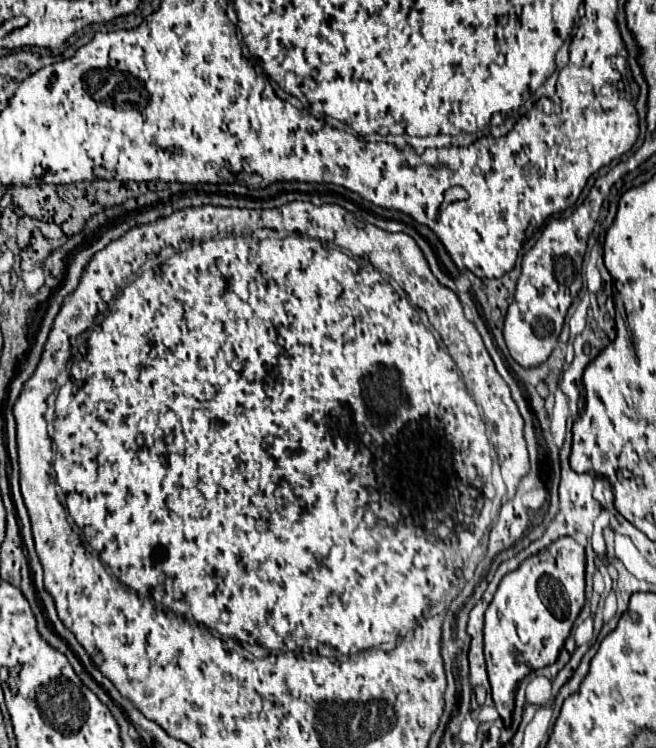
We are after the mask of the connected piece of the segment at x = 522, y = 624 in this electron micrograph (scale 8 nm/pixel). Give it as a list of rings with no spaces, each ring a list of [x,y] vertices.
[[[561,537],[529,559],[525,559],[519,569],[507,573],[497,587],[493,601],[485,611],[485,659],[487,673],[493,687],[495,709],[501,715],[505,727],[511,727],[511,715],[515,707],[515,691],[525,675],[545,665],[557,661],[571,627],[585,605],[585,549],[577,545],[571,537]]]

